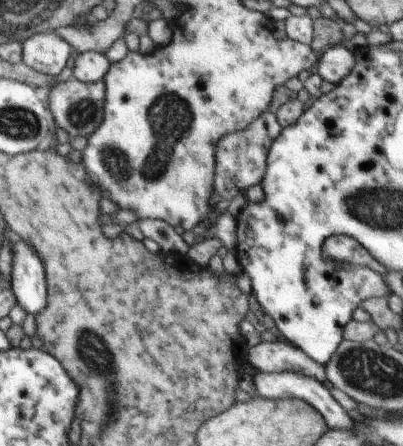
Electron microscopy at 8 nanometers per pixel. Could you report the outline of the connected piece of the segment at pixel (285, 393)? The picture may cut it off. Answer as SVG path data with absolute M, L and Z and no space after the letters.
M262 371L252 374L252 384L254 384L255 394L263 399L300 399L314 407L327 422L330 429L355 429L355 420L350 418L346 409L342 408L326 386L317 378L306 376L294 371L282 371L279 373L265 373Z

